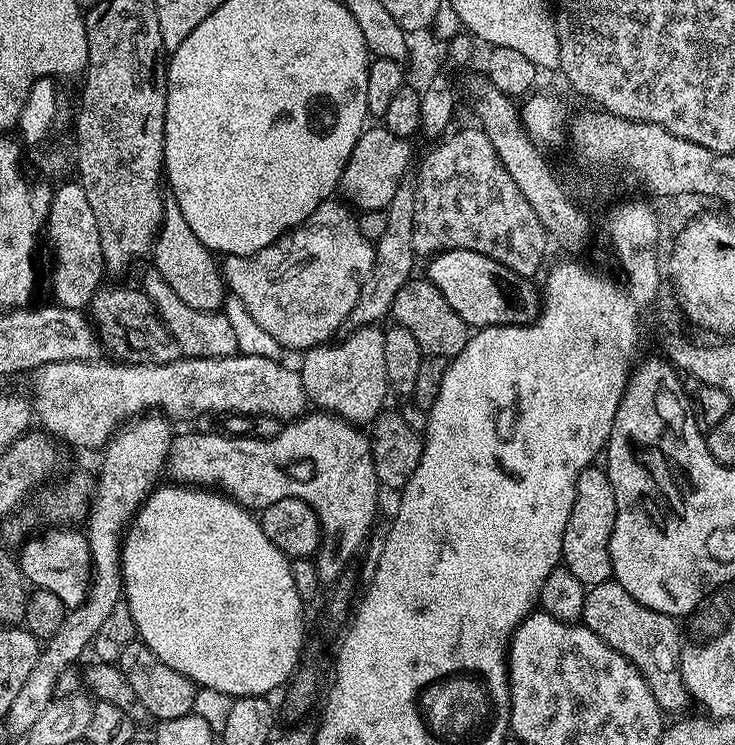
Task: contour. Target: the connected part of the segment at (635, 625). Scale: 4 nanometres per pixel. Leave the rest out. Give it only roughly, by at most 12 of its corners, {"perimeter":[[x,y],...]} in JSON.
{"perimeter":[[615,579],[582,623],[636,667],[661,712],[690,704],[680,628]]}

